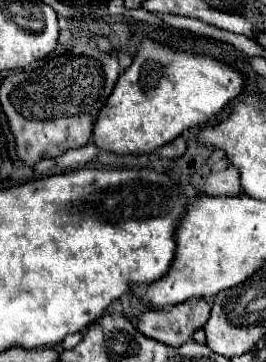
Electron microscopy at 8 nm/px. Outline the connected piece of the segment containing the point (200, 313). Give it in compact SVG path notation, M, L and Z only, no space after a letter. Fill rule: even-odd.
M191 298L167 310L147 310L139 318L139 332L163 344L179 346L193 338L195 330L203 328L211 316L211 306L205 298Z

